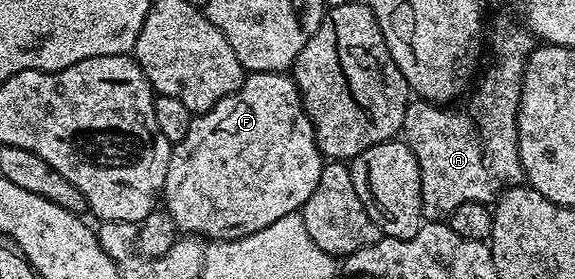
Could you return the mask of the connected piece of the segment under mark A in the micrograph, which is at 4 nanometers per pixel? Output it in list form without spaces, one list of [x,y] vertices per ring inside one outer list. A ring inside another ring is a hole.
[[[499,22],[495,26],[495,31],[490,31],[489,34],[489,54],[492,54],[491,67],[487,71],[482,71],[481,77],[478,79],[477,85],[474,87],[473,93],[470,95],[471,106],[479,113],[479,130],[487,137],[487,158],[483,155],[483,142],[479,139],[479,134],[475,131],[475,126],[471,123],[471,118],[467,114],[462,114],[459,110],[451,110],[455,108],[448,108],[443,104],[436,104],[433,102],[424,102],[422,100],[408,101],[407,111],[405,112],[405,120],[403,121],[403,128],[401,131],[402,141],[407,143],[408,148],[413,152],[413,156],[417,156],[417,164],[421,172],[421,200],[423,201],[423,216],[427,220],[447,220],[450,219],[451,213],[457,208],[461,208],[461,204],[466,202],[482,202],[484,204],[491,204],[498,199],[499,195],[503,193],[504,189],[509,186],[520,185],[524,181],[523,165],[521,164],[521,156],[519,155],[519,133],[517,132],[517,116],[519,115],[519,101],[521,100],[521,88],[523,87],[523,73],[525,72],[525,64],[529,60],[532,50],[535,49],[537,42],[530,30],[526,26],[515,22]]]

